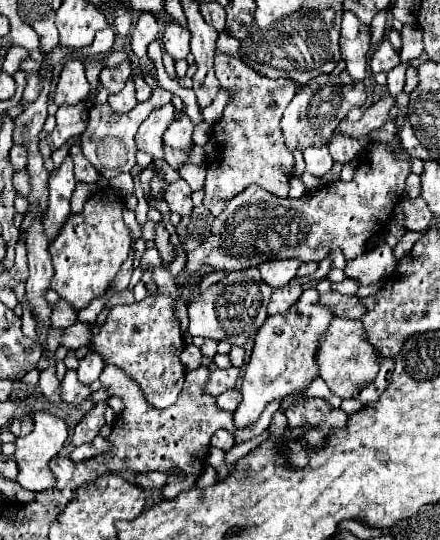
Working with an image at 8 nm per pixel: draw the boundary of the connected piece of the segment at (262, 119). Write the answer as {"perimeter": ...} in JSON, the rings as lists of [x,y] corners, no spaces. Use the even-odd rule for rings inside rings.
{"perimeter":[[[221,52],[215,54],[215,72],[221,80],[235,80],[237,84],[225,82],[229,90],[233,90],[235,98],[227,104],[223,118],[213,126],[213,132],[205,144],[207,156],[207,180],[205,180],[205,208],[217,216],[227,202],[243,192],[251,184],[263,186],[267,192],[287,198],[289,180],[293,176],[293,154],[285,148],[283,134],[279,128],[279,120],[283,110],[295,96],[295,84],[287,78],[271,80],[247,64],[237,56],[225,56]],[[233,72],[233,74],[223,74]]]}

